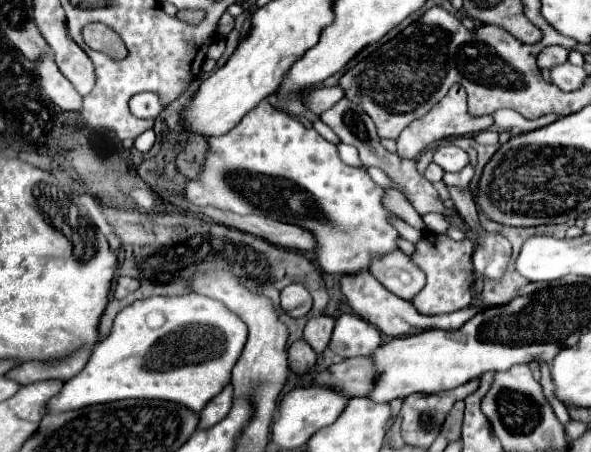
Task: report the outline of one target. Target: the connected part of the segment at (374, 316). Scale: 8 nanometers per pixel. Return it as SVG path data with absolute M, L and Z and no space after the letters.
M361 273L361 275L353 275L353 277L343 277L341 279L341 291L347 297L351 309L363 317L367 323L373 323L379 331L383 331L389 337L399 337L399 335L417 335L429 329L445 329L445 331L455 331L461 329L471 317L475 317L479 311L483 311L481 307L469 305L463 311L455 311L451 315L439 315L439 317L427 317L427 315L419 315L415 311L415 307L405 301L399 299L397 295L393 295L391 291L387 291L371 273Z

